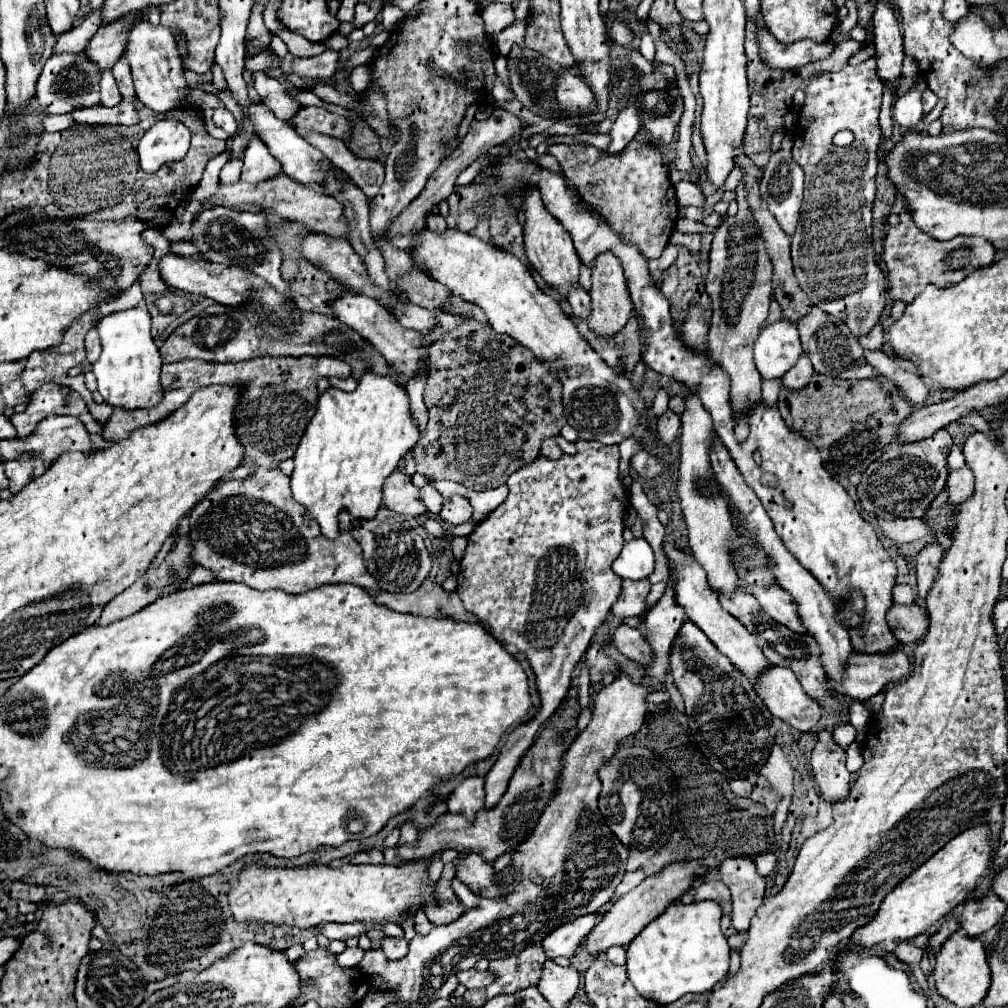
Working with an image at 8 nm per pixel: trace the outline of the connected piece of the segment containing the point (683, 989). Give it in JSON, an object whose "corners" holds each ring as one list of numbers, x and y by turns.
{"corners":[[715,901,699,903,671,903,669,909,651,921,629,945,627,949,627,975,637,987,637,991,659,1005,669,1005,683,997,685,993,709,993,729,971,729,943,719,927,721,905]]}

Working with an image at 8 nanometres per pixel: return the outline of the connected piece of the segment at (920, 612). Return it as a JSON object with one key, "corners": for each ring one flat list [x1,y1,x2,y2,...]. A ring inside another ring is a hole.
{"corners":[[893,603,891,609,887,611,887,623,889,623,893,635,903,645,919,641,927,633,927,627,929,627,925,609,921,609,917,603,913,603,913,605]]}

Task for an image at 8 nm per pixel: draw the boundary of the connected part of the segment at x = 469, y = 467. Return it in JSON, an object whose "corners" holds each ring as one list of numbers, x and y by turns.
{"corners":[[471,317,453,331,445,333,429,347,431,373,425,383,425,405,429,409,429,423,425,435,413,447,417,459,417,473,431,481,449,479,469,489,485,491,503,485,521,465,535,461,541,453,541,441,559,435,565,425,561,405,561,383,557,377,537,361,529,349,523,349,515,339,497,335,489,325]]}

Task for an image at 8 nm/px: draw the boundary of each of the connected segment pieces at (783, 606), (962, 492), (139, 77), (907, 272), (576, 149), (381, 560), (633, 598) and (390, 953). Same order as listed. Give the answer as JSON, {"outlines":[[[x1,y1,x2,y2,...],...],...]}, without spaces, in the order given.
{"outlines":[[[753,587,753,593,761,603,761,607,765,609,765,613,769,613,777,623,793,629,795,633,805,633,805,627,797,617,797,605,793,605,793,599,789,597,789,593,777,587,771,587,771,589]],[[969,467,951,471,947,479,947,491,949,491,949,499,957,505,973,497,973,471]],[[139,21,129,31,129,43,125,49,125,57,131,63,135,91,139,101,155,113,169,113,175,109,193,109,191,101,187,99,191,87,185,81,185,69,181,61,181,53,177,49,175,37,163,25,153,27,149,21]],[[909,211,901,213,901,223,891,227,885,237,883,247,883,261,887,265,887,279,889,279,889,295,891,299,899,299,903,303,913,301,925,285,955,285,963,281,973,269,981,269,991,265,995,257,995,249,989,241,981,237,955,237,951,241,937,241,915,227]],[[631,141,623,153,605,155,591,145,549,145,547,153,553,155,565,177,581,193,583,201,597,209,609,225,633,241,645,257,659,259,669,243,669,237,677,223,677,199,675,187,669,179,669,169,663,153,649,143]],[[381,507,375,519,359,521,359,519,353,519,347,511,341,511,339,527,351,533,353,539,361,545,367,571,375,577,381,589,389,593,413,593,421,587,421,583,429,575,431,557,425,547,425,541,403,515,397,515,391,509]],[[647,579,641,581,623,581,623,589,619,599,613,605,613,615,617,619,625,619,625,617,641,617,645,611,645,597,649,593,651,583]],[[385,936,381,940,381,949,385,951,385,955,389,957,389,959,401,959,401,957,405,957,405,953,409,951,409,943,405,941,405,939,397,939]]]}

